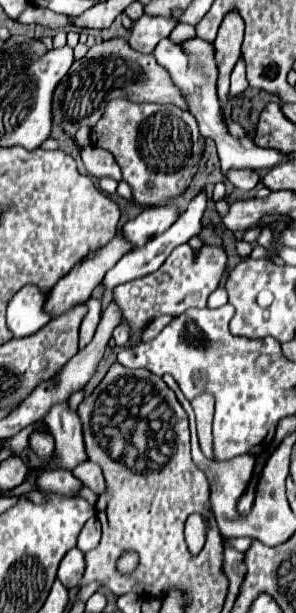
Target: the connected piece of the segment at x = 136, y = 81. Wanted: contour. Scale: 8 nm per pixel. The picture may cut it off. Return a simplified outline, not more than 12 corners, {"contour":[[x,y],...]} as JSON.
{"contour":[[125,38],[89,48],[57,84],[73,138],[113,98],[187,108],[167,70]]}

